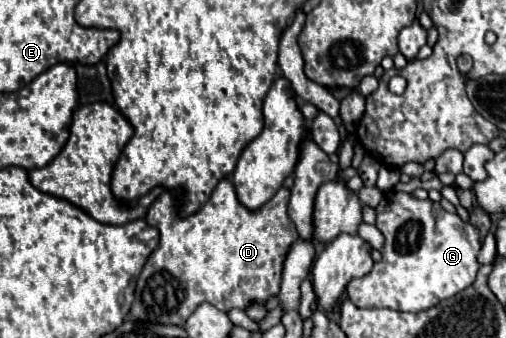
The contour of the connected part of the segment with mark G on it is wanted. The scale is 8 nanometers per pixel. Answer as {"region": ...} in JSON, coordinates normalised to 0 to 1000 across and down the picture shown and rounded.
{"region":[[[765,565],[741,621],[741,666],[757,689],[761,719],[753,772],[721,814],[721,908],[840,920],[868,891],[903,873],[939,831],[947,796],[943,749],[951,737],[943,666],[915,654],[903,630],[879,624],[868,601],[852,601],[848,589],[828,595],[824,583],[812,583],[812,571]]]}

